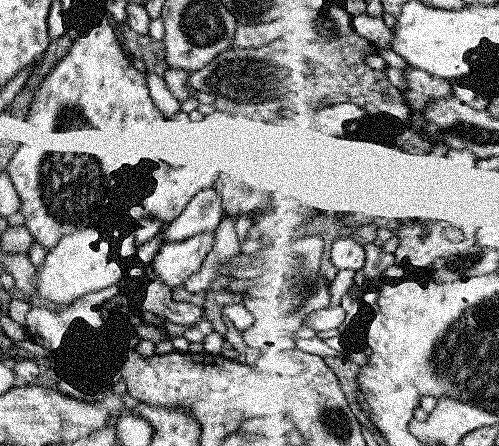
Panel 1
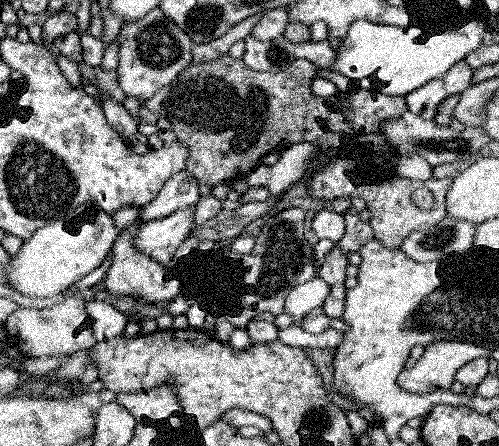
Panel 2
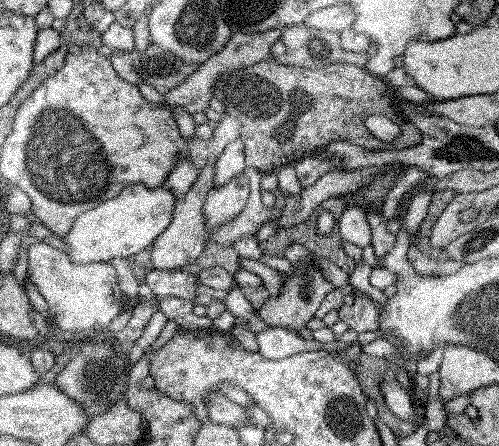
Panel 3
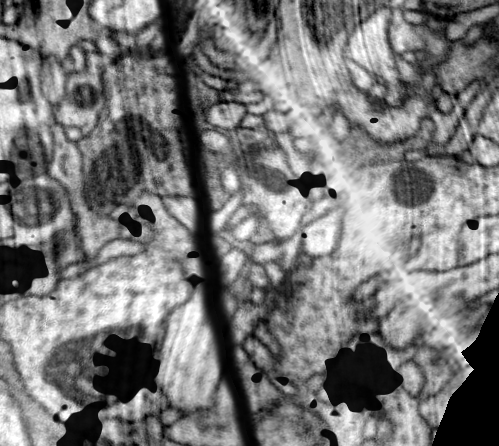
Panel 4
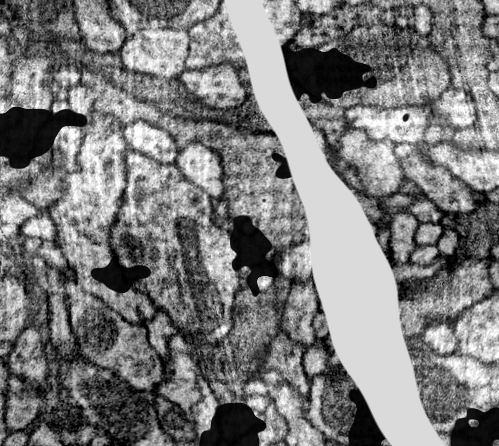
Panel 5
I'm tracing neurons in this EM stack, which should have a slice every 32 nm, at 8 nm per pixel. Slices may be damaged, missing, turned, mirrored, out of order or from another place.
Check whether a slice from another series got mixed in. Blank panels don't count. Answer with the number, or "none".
5

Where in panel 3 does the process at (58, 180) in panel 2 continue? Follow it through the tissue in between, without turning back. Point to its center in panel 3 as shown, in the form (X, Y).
(83, 138)

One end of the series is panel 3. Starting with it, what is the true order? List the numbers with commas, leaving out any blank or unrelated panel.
3, 4, 1, 2

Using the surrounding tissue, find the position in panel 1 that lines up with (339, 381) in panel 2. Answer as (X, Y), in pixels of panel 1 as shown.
(358, 396)

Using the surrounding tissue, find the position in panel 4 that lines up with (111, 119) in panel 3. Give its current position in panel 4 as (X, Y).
(83, 314)

